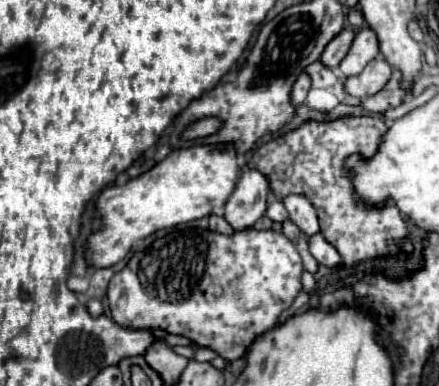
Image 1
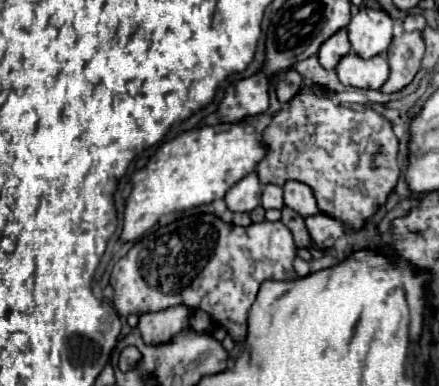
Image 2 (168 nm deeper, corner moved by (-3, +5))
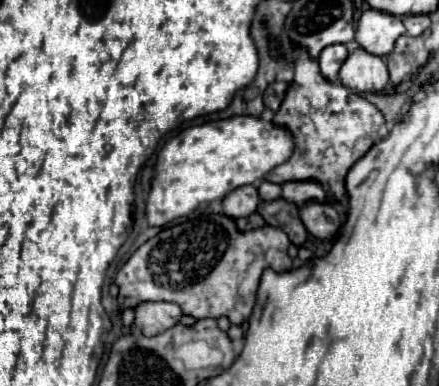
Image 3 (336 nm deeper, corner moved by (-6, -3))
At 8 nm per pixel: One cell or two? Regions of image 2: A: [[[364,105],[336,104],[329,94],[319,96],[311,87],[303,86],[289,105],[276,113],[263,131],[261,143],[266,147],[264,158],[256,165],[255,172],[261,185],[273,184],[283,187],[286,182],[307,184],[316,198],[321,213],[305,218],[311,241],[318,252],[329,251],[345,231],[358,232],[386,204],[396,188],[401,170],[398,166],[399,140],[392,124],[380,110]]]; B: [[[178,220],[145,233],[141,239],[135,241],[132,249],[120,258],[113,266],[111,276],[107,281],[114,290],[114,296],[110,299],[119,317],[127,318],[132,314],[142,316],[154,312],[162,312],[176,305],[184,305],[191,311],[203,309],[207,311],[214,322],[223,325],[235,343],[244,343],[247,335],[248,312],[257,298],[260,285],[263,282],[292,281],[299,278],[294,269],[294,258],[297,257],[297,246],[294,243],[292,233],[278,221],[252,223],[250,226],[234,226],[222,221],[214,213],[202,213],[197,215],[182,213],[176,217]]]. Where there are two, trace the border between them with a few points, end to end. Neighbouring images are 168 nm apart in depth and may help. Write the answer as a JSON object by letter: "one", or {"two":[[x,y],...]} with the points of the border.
{"A":{"two":[[321,213],[323,212],[337,219],[346,230]]},"B":"one"}

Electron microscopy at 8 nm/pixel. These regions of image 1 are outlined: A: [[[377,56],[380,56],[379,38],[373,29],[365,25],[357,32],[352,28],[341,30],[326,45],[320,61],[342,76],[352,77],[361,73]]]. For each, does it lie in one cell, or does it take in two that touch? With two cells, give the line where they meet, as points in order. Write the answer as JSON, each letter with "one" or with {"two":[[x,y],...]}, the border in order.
{"A":{"two":[[355,32],[352,42],[345,56],[338,64],[337,69]]}}

